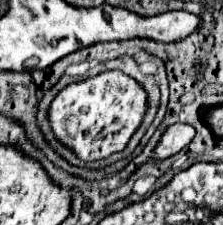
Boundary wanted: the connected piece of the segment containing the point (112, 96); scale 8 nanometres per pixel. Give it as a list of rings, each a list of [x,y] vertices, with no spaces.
[[[105,70],[93,78],[65,86],[51,102],[47,116],[61,144],[73,150],[79,160],[97,162],[125,150],[149,110],[147,98],[145,88],[135,78],[117,70]]]

